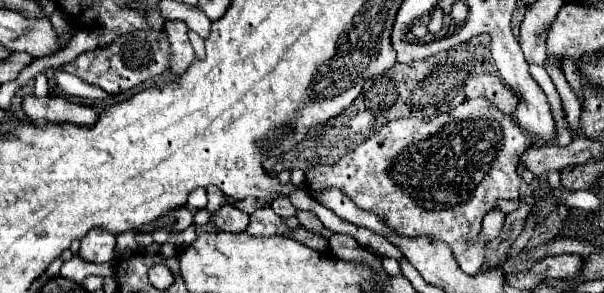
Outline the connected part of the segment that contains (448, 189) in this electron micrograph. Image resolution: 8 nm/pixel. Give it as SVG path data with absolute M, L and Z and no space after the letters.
M469 99L433 119L387 123L337 163L307 169L305 185L311 195L337 187L357 207L377 213L399 237L427 237L451 245L459 267L467 275L477 275L485 243L465 245L465 239L477 239L481 221L497 199L519 197L517 157L529 145L533 137L521 133L513 117L493 109L489 101Z

